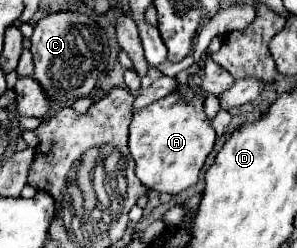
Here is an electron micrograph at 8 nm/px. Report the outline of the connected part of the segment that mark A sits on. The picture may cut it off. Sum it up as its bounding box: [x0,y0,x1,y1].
[129,85,215,195]

